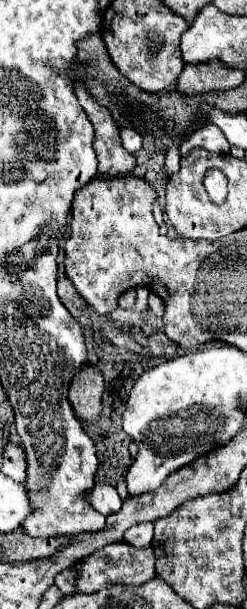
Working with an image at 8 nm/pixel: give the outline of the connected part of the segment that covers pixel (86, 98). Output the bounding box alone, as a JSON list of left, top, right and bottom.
[75,82,135,178]

